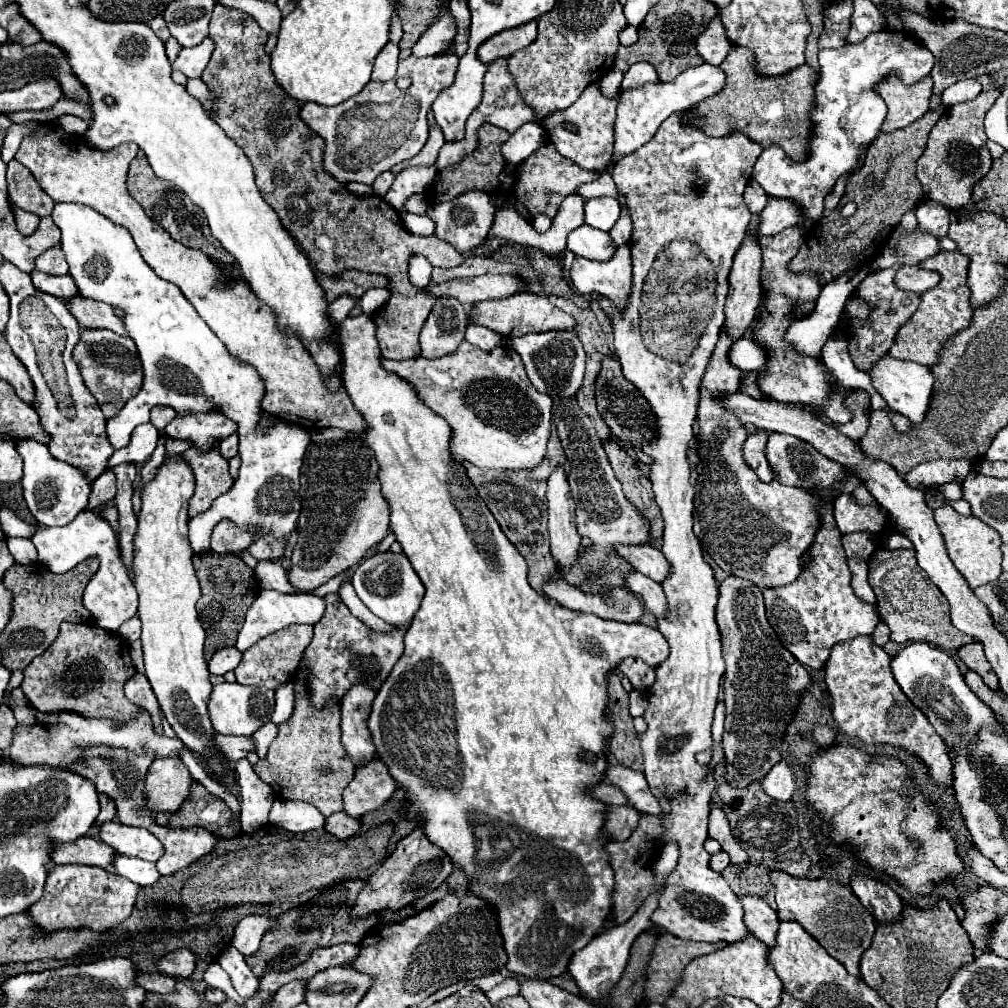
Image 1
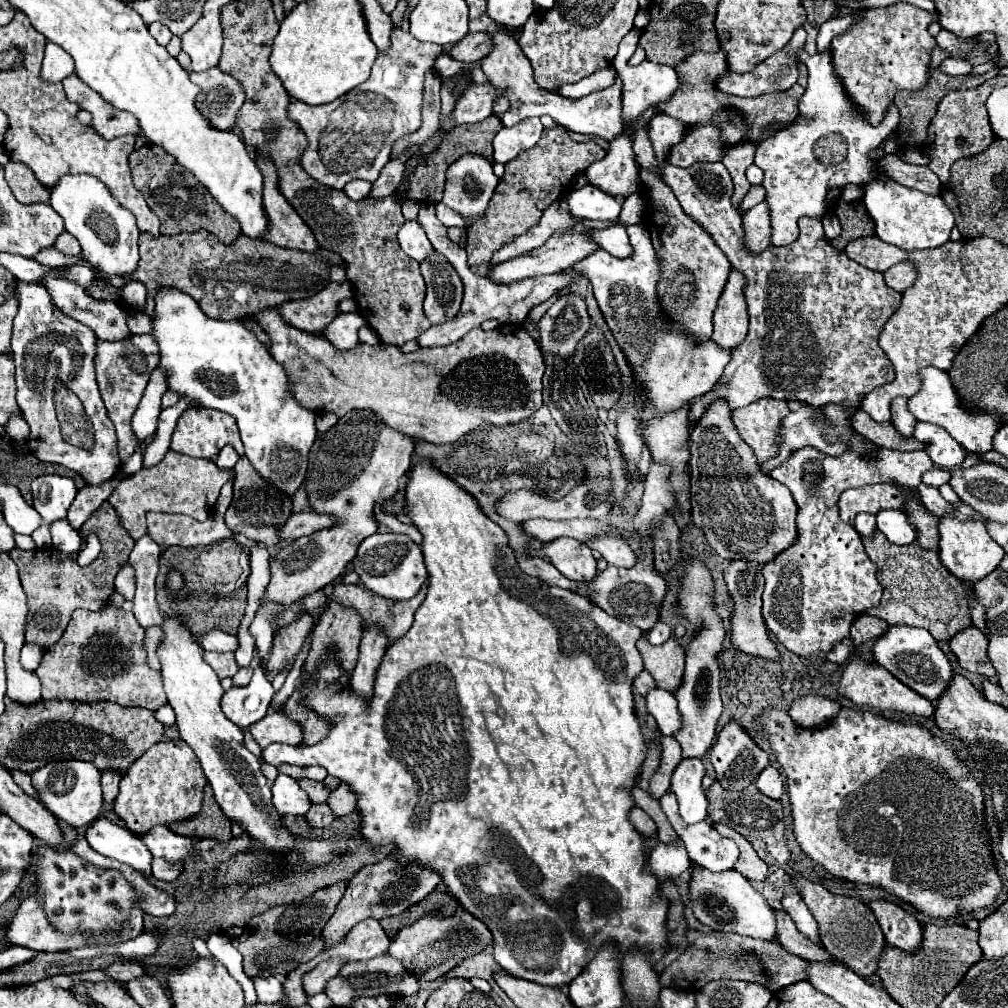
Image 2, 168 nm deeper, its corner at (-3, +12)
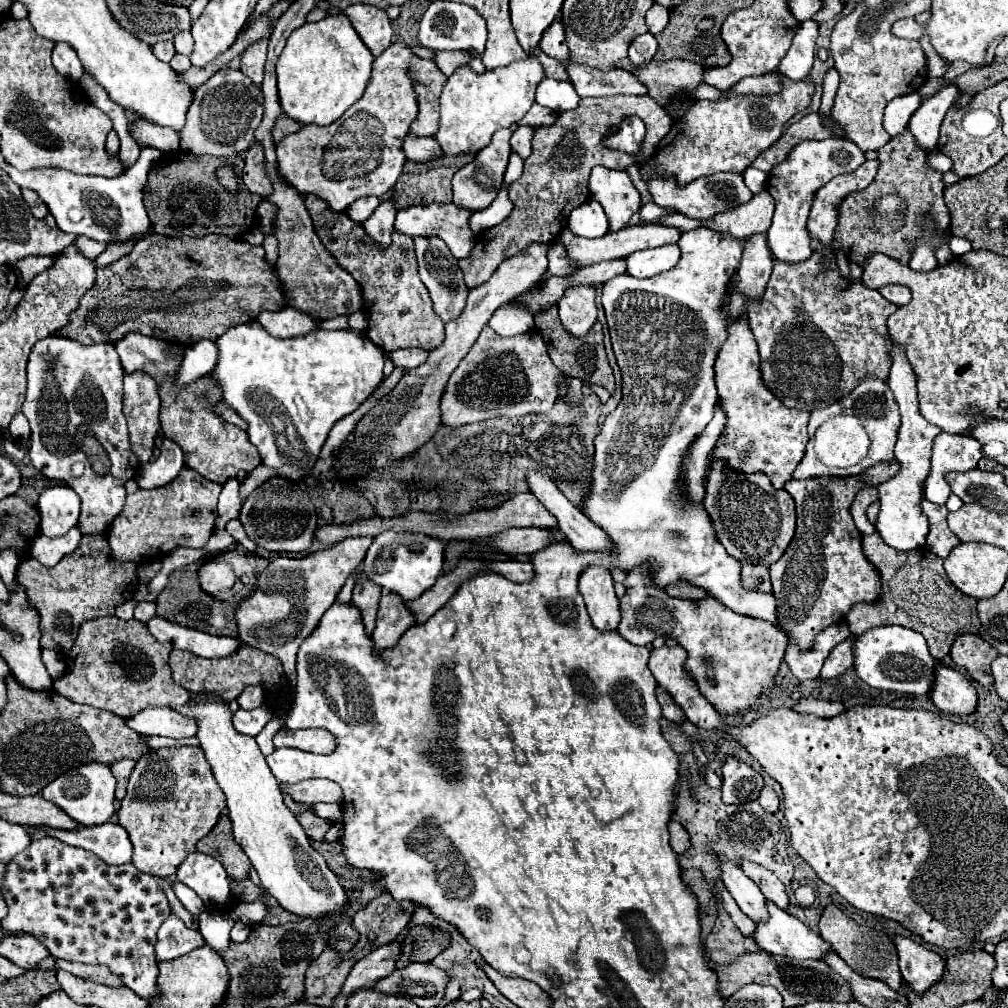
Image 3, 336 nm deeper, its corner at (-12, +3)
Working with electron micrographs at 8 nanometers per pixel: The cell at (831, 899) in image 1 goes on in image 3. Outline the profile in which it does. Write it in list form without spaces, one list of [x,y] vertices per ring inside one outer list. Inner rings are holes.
[[[827,904],[823,914],[821,914],[821,920],[819,920],[819,934],[823,936],[823,940],[827,940],[831,944],[831,948],[855,972],[859,972],[867,978],[883,980],[891,990],[901,988],[901,972],[899,972],[899,964],[897,964],[897,950],[895,950],[895,944],[891,942],[891,938],[885,932],[875,930],[871,926],[861,926],[855,920],[851,920],[849,916],[845,916],[835,904]]]

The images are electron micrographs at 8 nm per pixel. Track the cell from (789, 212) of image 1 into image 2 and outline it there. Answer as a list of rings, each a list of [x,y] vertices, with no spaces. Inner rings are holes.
[[[766,201],[742,215],[742,229],[744,247],[752,255],[760,255],[770,245],[770,213],[766,211]]]

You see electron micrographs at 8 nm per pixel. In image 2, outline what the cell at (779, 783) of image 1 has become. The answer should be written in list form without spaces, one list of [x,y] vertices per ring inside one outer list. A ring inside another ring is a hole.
[[[766,767],[758,779],[756,779],[756,787],[770,799],[778,799],[784,791],[784,783],[782,783],[782,777],[778,773],[778,769],[774,767]]]

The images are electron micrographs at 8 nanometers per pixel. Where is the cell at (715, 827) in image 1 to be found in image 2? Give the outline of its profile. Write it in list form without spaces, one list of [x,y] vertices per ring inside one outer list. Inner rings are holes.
[[[722,823],[716,825],[716,831],[718,831],[722,837],[728,837],[728,839],[736,841],[738,847],[740,847],[740,859],[738,859],[738,863],[734,865],[734,869],[736,869],[738,873],[742,873],[746,879],[766,881],[768,865],[756,855],[756,851],[752,849],[752,845],[750,845],[740,833],[736,833],[736,831],[730,829],[730,827],[724,827]]]

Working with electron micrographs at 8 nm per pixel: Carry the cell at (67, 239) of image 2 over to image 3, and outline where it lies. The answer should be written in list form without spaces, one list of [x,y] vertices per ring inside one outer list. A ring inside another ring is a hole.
[[[79,236],[77,240],[75,240],[75,248],[81,252],[81,254],[85,254],[85,256],[89,256],[91,260],[93,258],[97,258],[103,250],[105,250],[105,246],[101,244],[101,242],[95,242],[95,240],[87,240],[85,236]]]

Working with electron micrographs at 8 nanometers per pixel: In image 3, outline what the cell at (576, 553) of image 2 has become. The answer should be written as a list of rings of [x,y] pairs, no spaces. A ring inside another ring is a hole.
[[[587,566],[579,576],[579,592],[585,598],[595,628],[615,630],[621,616],[611,574],[603,566]]]

